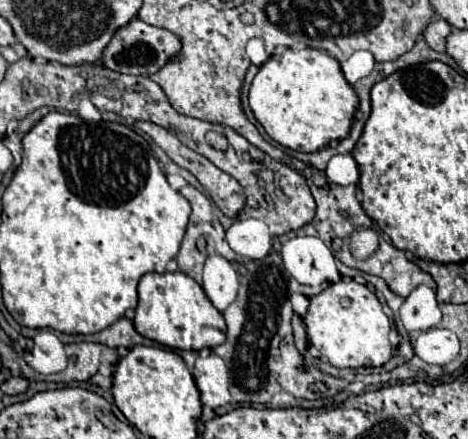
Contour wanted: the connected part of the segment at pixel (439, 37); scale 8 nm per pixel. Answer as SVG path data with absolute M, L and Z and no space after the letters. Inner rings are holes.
M437 19L425 27L423 37L433 51L445 51L445 37L449 33L451 33L451 25L443 19Z

